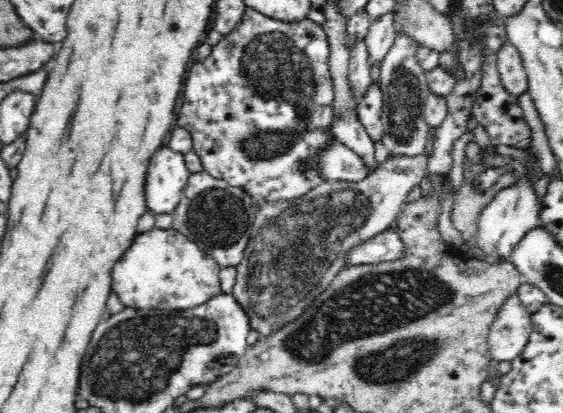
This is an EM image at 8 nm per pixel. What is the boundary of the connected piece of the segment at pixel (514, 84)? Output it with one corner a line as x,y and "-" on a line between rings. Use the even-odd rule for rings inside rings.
508,41
497,51
497,68
502,84
510,93
520,96
528,92
528,78
522,56
518,48

